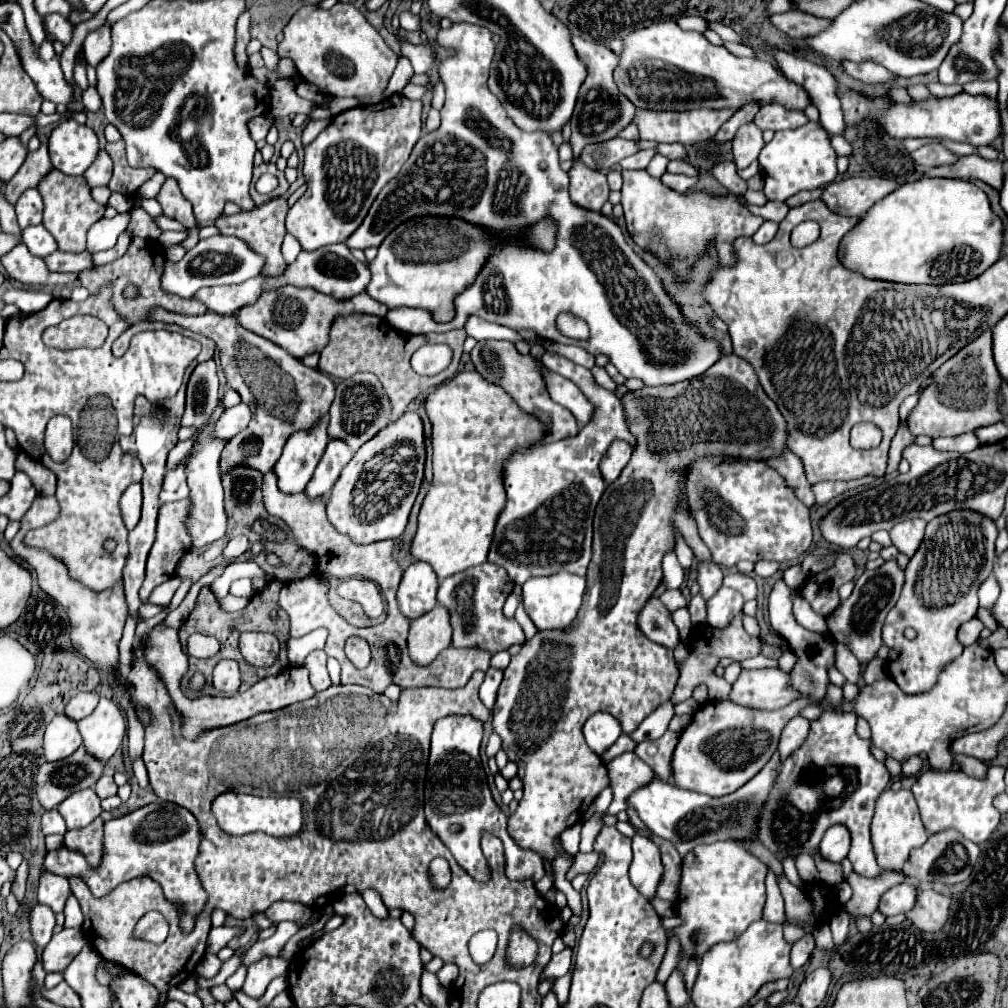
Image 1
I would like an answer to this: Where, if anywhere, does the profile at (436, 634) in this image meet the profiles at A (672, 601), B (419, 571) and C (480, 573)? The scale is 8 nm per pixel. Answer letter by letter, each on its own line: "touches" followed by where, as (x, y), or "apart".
A: apart
B: touches (424, 614)
C: touches (449, 621)

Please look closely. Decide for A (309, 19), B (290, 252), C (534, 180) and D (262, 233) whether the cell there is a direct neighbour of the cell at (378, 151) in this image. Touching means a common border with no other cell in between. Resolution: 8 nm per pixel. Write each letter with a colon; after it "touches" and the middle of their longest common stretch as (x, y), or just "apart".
A: touches (372, 103)
B: touches (296, 239)
C: touches (382, 188)
D: touches (285, 219)

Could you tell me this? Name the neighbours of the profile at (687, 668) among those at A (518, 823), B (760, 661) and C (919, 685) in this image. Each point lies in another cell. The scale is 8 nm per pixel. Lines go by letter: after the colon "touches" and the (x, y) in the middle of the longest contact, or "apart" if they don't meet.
A: touches (677, 680)
B: touches (750, 657)
C: apart

